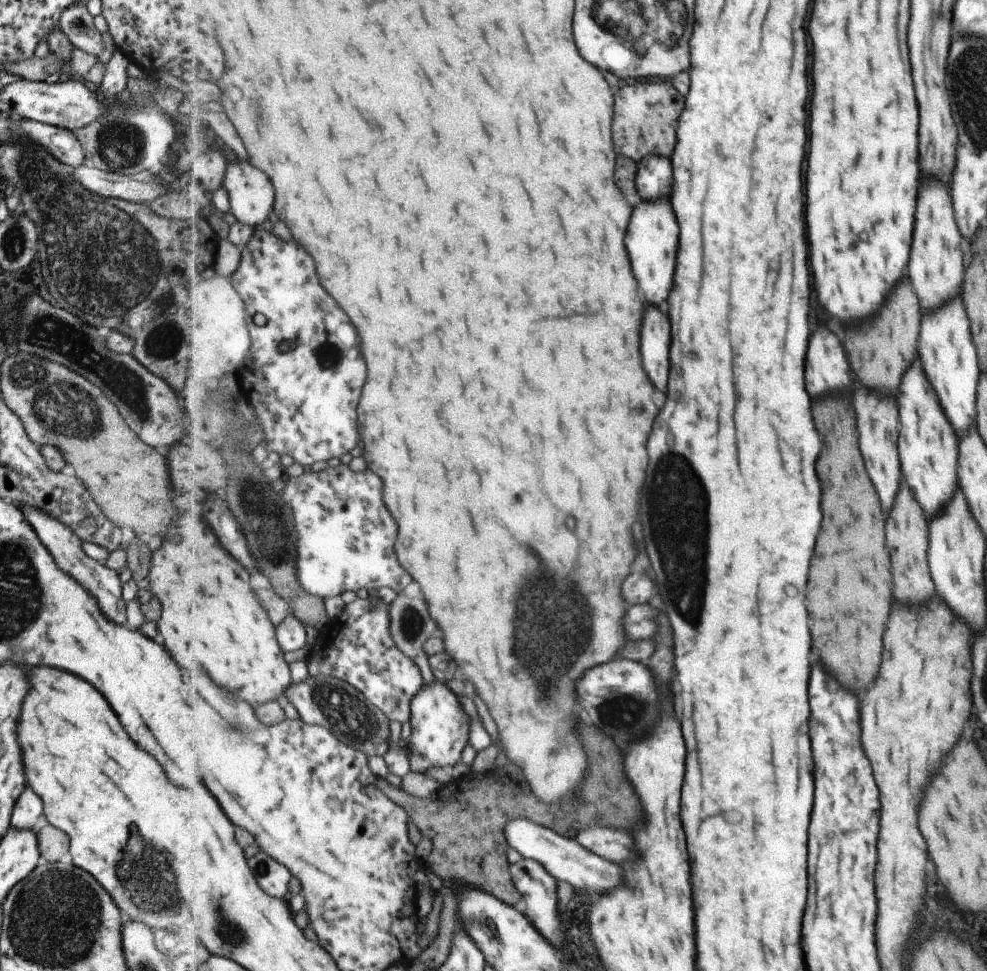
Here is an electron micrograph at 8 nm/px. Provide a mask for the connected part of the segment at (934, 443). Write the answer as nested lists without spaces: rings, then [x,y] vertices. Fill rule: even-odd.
[[[915,358],[913,366],[905,372],[905,378],[901,378],[901,390],[895,394],[899,402],[899,457],[903,480],[910,486],[914,499],[925,510],[927,522],[955,493],[956,458],[959,456],[959,442],[955,442],[953,426],[929,384],[924,372],[921,372],[919,358]]]

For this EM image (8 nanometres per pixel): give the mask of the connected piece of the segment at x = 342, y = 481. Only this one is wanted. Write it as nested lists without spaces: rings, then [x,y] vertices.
[[[349,464],[328,467],[319,472],[307,472],[288,477],[281,490],[281,500],[293,511],[297,530],[297,581],[306,595],[329,598],[343,594],[345,590],[379,590],[383,586],[399,594],[413,582],[411,574],[401,566],[397,556],[396,542],[399,524],[385,504],[383,478],[373,470],[354,471]]]

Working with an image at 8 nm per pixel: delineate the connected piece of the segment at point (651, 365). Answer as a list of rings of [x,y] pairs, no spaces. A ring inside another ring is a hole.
[[[649,306],[643,326],[643,362],[653,378],[653,384],[667,392],[671,350],[671,320],[657,306]]]

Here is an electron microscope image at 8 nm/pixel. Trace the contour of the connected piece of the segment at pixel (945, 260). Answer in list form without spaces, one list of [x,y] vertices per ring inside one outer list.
[[[939,180],[921,182],[921,202],[917,202],[917,230],[913,230],[913,258],[909,258],[907,276],[913,278],[921,302],[922,311],[942,305],[955,295],[961,294],[963,284],[963,264],[961,264],[961,234],[954,219],[949,196],[949,186]]]

